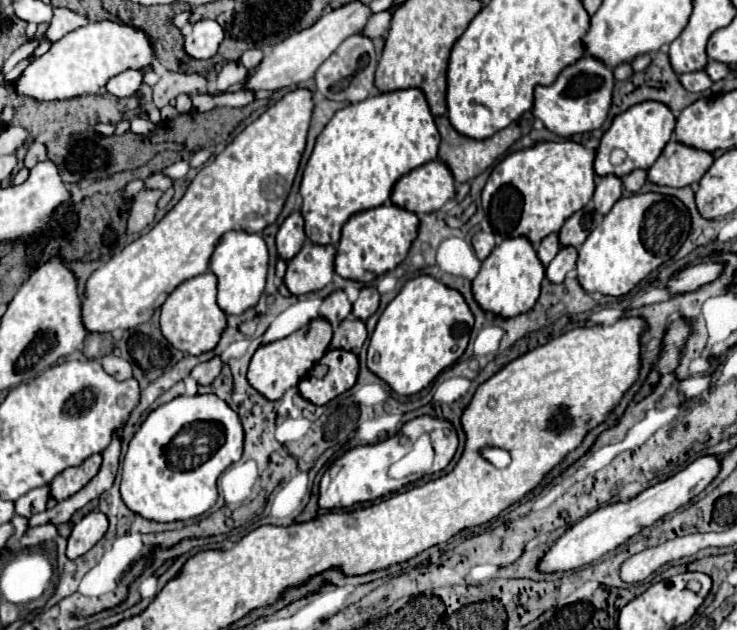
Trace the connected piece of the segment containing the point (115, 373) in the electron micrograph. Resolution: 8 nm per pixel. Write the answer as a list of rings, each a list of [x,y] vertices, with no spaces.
[[[105,355],[105,357],[101,359],[101,365],[103,365],[105,373],[109,373],[111,377],[115,377],[117,381],[125,381],[125,379],[131,379],[131,377],[133,377],[131,363],[129,363],[129,361],[123,361],[123,359],[117,357],[117,355]]]

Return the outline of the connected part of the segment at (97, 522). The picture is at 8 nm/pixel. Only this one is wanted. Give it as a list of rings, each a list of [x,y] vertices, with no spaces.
[[[91,511],[85,515],[71,531],[69,545],[67,545],[67,557],[75,559],[87,553],[107,531],[107,515],[101,511]]]

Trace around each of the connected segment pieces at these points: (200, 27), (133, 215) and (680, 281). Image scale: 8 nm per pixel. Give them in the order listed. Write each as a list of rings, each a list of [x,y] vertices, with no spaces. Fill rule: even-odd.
[[[197,21],[185,37],[185,51],[193,59],[211,59],[223,41],[223,29],[217,21]]]
[[[141,189],[129,209],[129,219],[127,219],[127,233],[139,233],[143,231],[155,217],[157,211],[157,201],[163,195],[159,189]]]
[[[699,263],[699,265],[693,265],[693,267],[687,267],[687,269],[681,269],[679,273],[675,273],[673,277],[669,277],[667,281],[667,291],[671,295],[683,295],[683,293],[689,293],[689,291],[695,291],[699,289],[701,285],[713,281],[719,277],[721,273],[721,265],[717,263]]]

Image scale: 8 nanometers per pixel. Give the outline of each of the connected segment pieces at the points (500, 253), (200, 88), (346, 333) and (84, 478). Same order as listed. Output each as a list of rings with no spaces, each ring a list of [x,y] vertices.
[[[511,237],[497,245],[483,261],[479,275],[473,279],[473,295],[483,307],[497,317],[515,317],[527,313],[539,299],[541,281],[545,277],[545,265],[541,263],[535,247],[527,237]]]
[[[165,71],[159,83],[153,85],[153,103],[161,109],[169,105],[169,101],[175,99],[179,93],[193,95],[193,93],[205,93],[205,91],[207,91],[207,81],[201,75]]]
[[[351,317],[351,319],[345,319],[335,329],[331,347],[333,349],[347,349],[347,351],[359,353],[359,349],[363,347],[365,339],[367,339],[367,327],[365,327],[365,323],[361,319],[357,319],[357,317]]]
[[[91,455],[89,459],[85,459],[81,465],[77,467],[67,467],[63,473],[59,473],[53,481],[51,481],[51,497],[55,497],[57,501],[63,501],[67,497],[71,497],[73,493],[77,493],[79,489],[83,489],[99,471],[101,467],[101,455]]]

